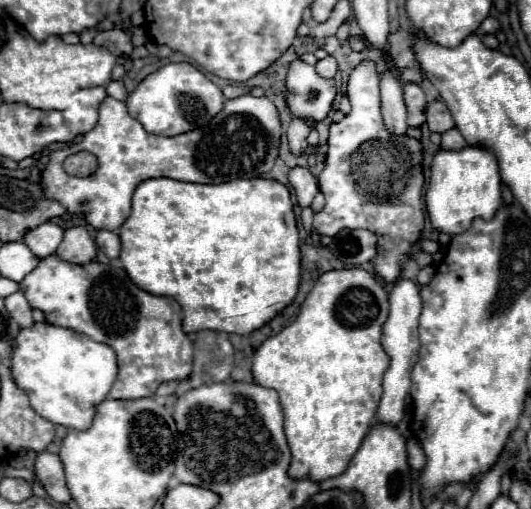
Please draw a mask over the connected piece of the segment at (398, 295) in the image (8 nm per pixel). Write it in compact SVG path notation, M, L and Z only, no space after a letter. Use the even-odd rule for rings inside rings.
M398 280L390 292L390 316L386 324L382 326L382 348L390 356L390 366L384 372L384 394L378 406L378 416L376 420L386 420L388 424L398 424L404 416L404 400L410 392L410 374L414 364L418 362L418 350L420 350L420 340L418 340L418 316L422 310L422 300L420 300L420 288L412 280Z

